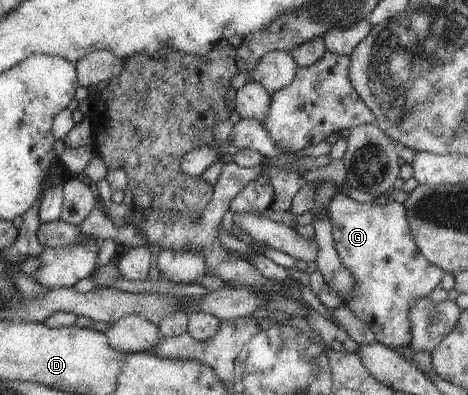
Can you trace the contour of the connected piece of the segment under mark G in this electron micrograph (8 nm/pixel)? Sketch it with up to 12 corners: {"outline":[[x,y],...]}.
{"outline":[[337,191],[321,210],[355,278],[344,305],[399,350],[443,270],[405,206]]}

